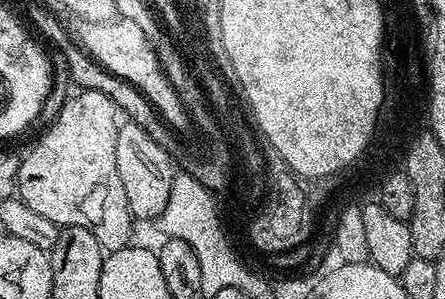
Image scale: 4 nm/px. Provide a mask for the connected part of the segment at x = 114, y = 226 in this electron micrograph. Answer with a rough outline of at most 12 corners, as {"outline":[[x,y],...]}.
{"outline":[[79,89],[21,155],[17,197],[103,251],[136,219],[120,111]]}

